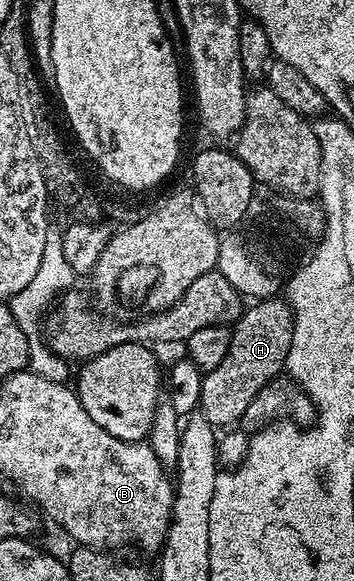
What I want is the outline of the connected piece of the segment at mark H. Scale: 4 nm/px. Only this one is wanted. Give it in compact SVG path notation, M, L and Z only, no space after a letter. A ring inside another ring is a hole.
M259 298L254 301L252 308L244 307L230 329L228 353L221 364L205 373L201 386L201 398L198 409L216 430L223 430L226 424L239 424L249 404L253 402L258 392L286 369L289 346L293 342L293 326L295 315L291 313L291 305L283 298Z

